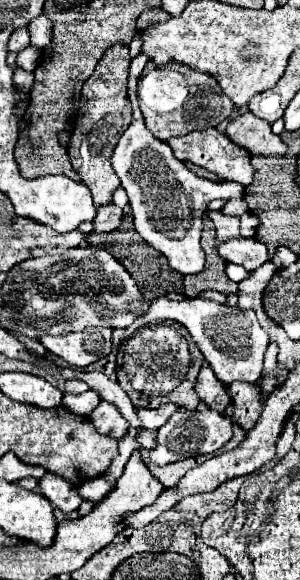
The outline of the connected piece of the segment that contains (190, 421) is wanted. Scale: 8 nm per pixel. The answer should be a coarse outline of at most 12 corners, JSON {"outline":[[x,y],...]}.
{"outline":[[178,408],[156,434],[150,460],[166,466],[212,454],[232,420]]}

